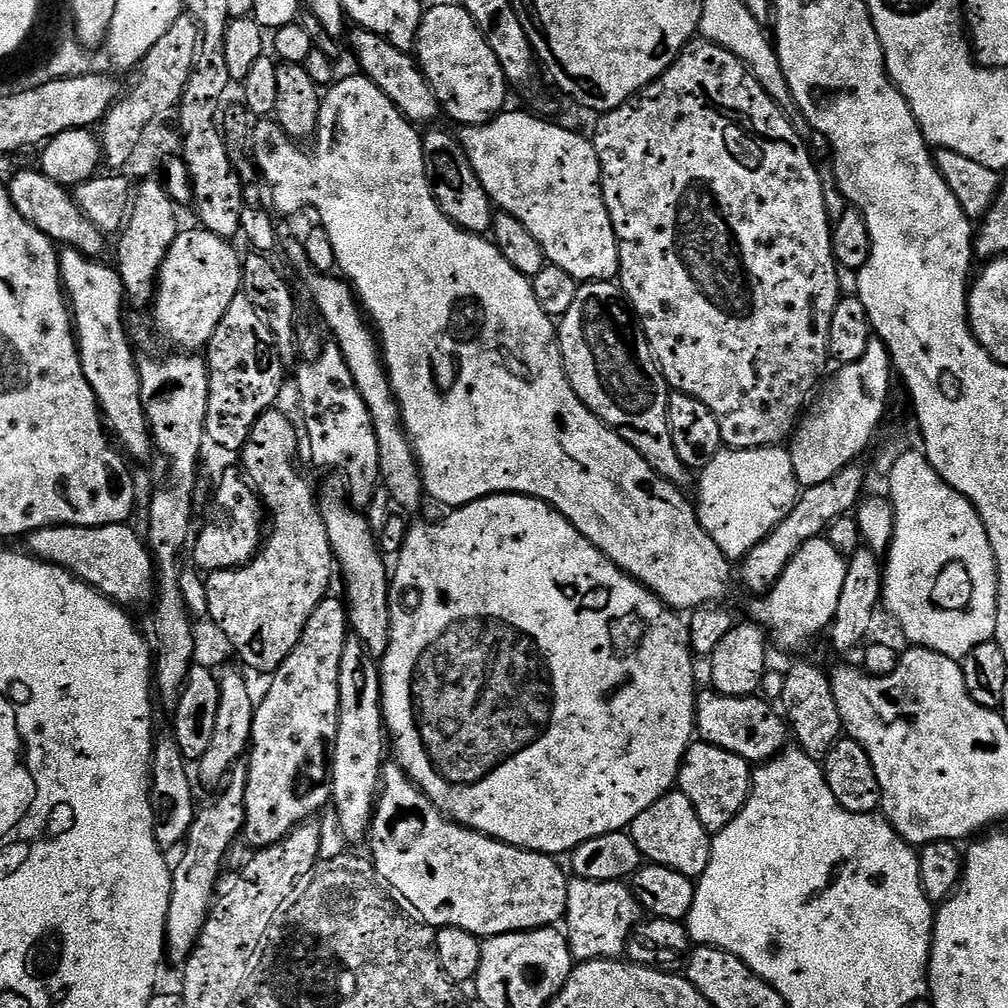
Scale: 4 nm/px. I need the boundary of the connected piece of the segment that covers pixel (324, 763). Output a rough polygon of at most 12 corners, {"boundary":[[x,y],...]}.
{"boundary":[[325,596],[255,705],[242,838],[330,800],[347,609]]}

